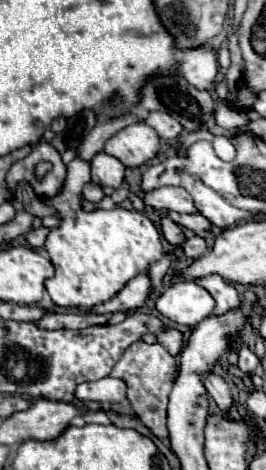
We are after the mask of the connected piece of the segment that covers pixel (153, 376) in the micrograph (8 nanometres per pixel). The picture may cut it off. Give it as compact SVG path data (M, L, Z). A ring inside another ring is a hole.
M136 341L132 343L122 359L114 365L112 377L120 377L128 383L128 399L134 407L136 417L158 437L166 439L168 437L168 427L166 427L166 407L168 407L168 395L172 389L172 381L176 381L176 359L158 343L144 343Z

